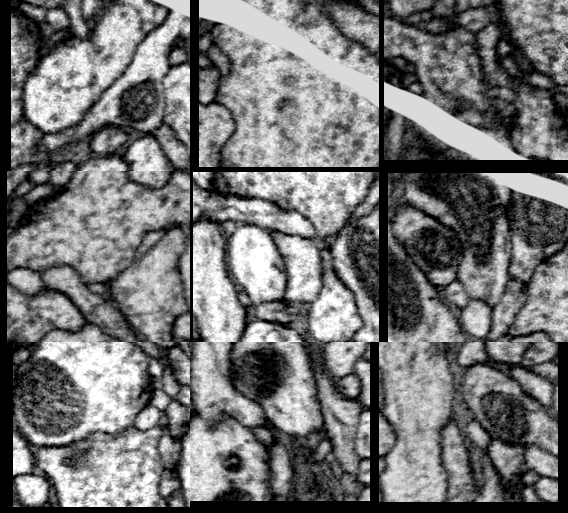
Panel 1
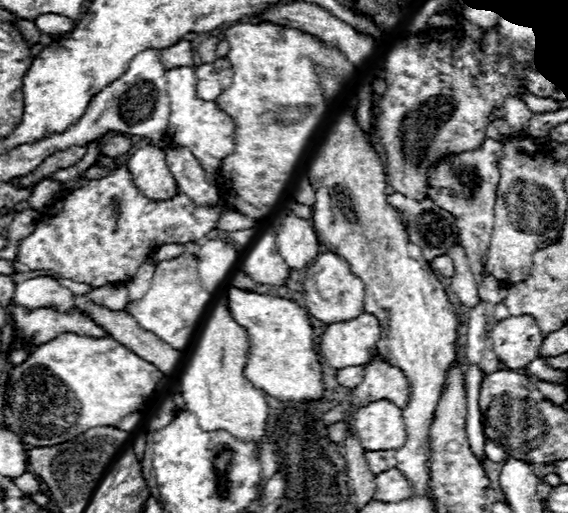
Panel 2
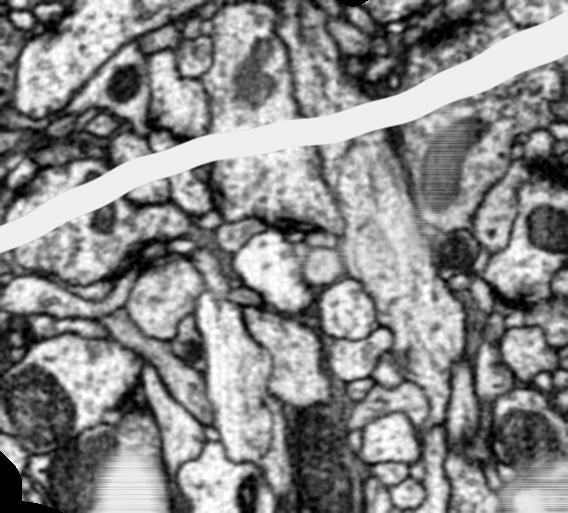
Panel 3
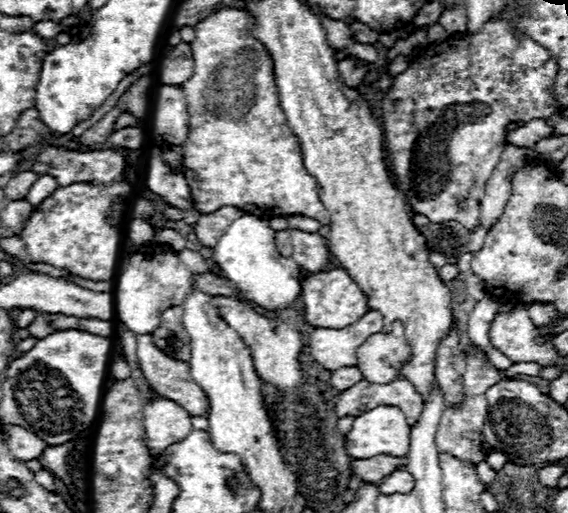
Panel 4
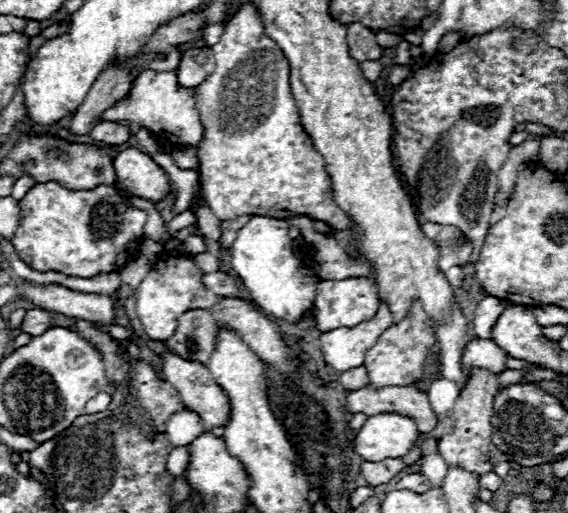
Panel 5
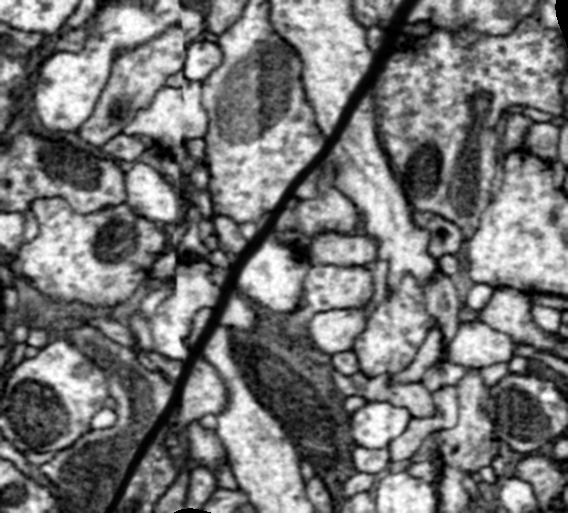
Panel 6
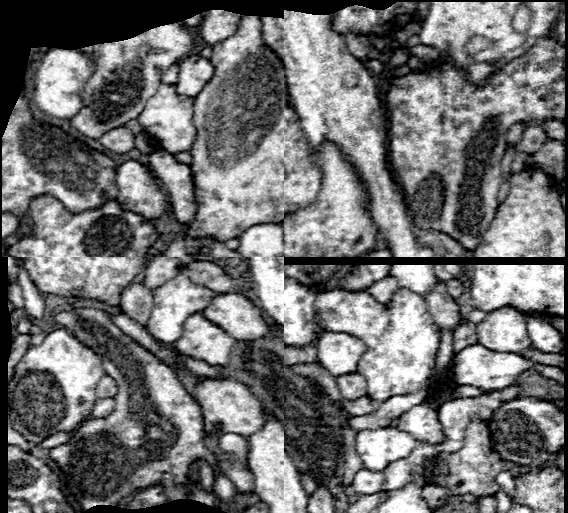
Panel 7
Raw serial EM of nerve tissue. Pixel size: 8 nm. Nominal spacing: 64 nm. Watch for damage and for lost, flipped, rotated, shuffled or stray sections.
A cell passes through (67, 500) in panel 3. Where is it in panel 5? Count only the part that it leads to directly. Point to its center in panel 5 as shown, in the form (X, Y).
(109, 471)

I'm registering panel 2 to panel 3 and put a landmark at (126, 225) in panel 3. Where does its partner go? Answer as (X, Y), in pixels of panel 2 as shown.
(137, 226)

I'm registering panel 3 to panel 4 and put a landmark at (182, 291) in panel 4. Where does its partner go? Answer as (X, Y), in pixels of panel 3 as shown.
(202, 299)

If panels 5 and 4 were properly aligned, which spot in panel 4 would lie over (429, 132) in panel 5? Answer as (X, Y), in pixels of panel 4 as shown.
(421, 131)

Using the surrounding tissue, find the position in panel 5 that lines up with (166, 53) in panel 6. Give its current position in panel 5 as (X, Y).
(159, 39)

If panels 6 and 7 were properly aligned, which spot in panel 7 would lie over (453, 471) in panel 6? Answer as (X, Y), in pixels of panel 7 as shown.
(453, 492)

